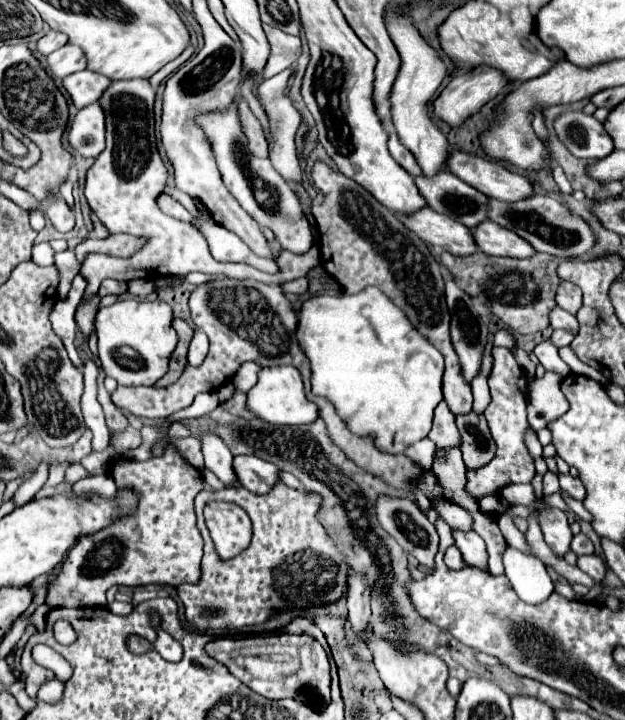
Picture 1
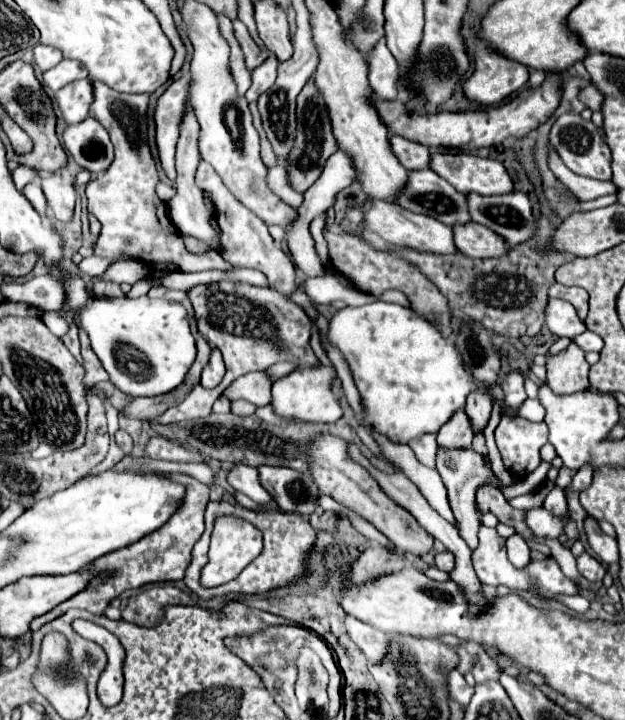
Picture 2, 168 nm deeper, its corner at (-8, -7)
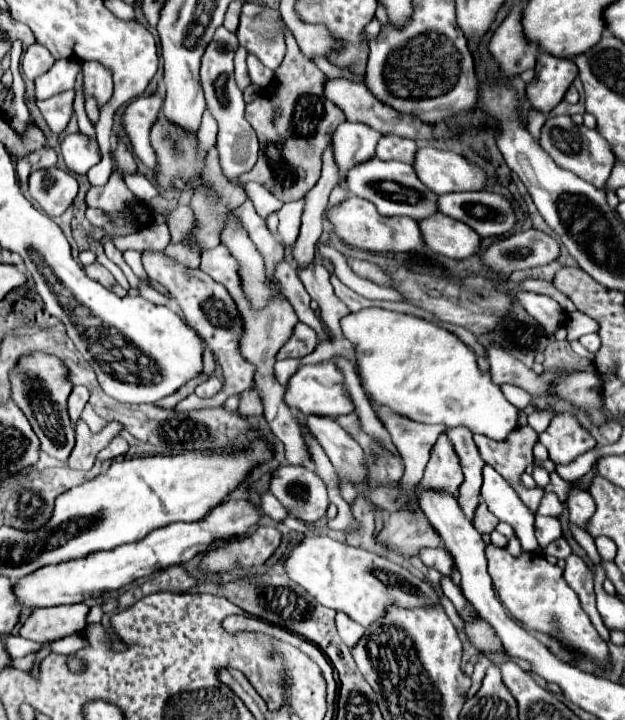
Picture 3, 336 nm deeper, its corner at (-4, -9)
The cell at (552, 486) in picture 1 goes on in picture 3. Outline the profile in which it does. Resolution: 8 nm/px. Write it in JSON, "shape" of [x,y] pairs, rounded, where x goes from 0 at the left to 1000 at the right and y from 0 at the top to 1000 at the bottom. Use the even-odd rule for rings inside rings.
{"shape":[[[859,715],[856,718],[856,743],[859,743],[859,751],[866,760],[878,757],[882,751],[894,749],[901,743],[901,732],[898,732],[898,724],[891,718],[866,718]]]}

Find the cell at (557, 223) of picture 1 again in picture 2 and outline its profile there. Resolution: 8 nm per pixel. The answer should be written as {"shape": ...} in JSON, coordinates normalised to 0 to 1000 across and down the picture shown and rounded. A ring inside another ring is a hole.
{"shape":[[[821,265],[814,271],[776,274],[766,268],[747,268],[747,285],[754,307],[770,310],[802,326],[811,340],[827,340],[853,329],[853,296],[850,279],[840,268]]]}

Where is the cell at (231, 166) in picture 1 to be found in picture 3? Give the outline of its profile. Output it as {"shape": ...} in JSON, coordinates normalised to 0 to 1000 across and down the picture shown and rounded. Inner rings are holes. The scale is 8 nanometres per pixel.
{"shape":[[[354,35],[350,43],[344,43],[344,51],[341,51],[338,63],[331,63],[331,68],[325,74],[322,121],[328,126],[331,151],[341,160],[341,165],[347,168],[347,174],[350,174],[347,210],[350,210],[354,238],[363,246],[363,251],[376,251],[386,263],[392,263],[392,254],[382,254],[382,246],[389,240],[395,240],[408,229],[411,213],[414,213],[414,199],[411,199],[411,190],[408,190],[408,182],[402,179],[402,174],[395,174],[389,129],[382,126],[382,121],[376,118],[376,110],[373,110],[373,76],[376,76],[376,68],[379,68],[376,46],[366,46]]]}

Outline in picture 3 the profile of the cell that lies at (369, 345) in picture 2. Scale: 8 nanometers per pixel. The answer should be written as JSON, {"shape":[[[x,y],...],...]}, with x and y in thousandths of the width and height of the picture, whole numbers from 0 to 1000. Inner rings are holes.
{"shape":[[[606,426],[558,435],[546,443],[546,457],[549,465],[555,465],[558,474],[568,479],[571,521],[578,526],[578,535],[603,563],[626,565],[632,574],[645,574],[645,579],[658,579],[658,585],[670,585],[680,590],[702,588],[715,590],[718,596],[744,590],[757,601],[773,601],[795,613],[808,610],[811,601],[827,593],[834,568],[827,568],[805,551],[802,540],[786,529],[782,518],[770,518],[763,513],[760,493],[715,457],[706,457],[696,449],[670,443],[664,438],[619,432]]]}

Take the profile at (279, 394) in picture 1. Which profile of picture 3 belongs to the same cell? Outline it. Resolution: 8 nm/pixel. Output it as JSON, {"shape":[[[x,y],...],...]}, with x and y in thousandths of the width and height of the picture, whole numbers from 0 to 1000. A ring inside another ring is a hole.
{"shape":[[[517,501],[507,507],[478,510],[475,518],[462,526],[453,554],[462,565],[478,568],[488,579],[498,574],[514,576],[514,579],[546,579],[546,576],[565,574],[565,560],[549,546],[549,521],[536,510],[533,501]]]}

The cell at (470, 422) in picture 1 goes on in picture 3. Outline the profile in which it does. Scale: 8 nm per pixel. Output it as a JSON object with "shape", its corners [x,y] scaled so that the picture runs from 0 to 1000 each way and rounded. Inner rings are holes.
{"shape":[[[773,696],[766,699],[766,707],[760,707],[760,724],[757,724],[757,729],[760,729],[760,735],[766,738],[766,740],[786,740],[792,732],[795,732],[795,726],[798,726],[798,721],[779,707],[779,701],[773,701]]]}

